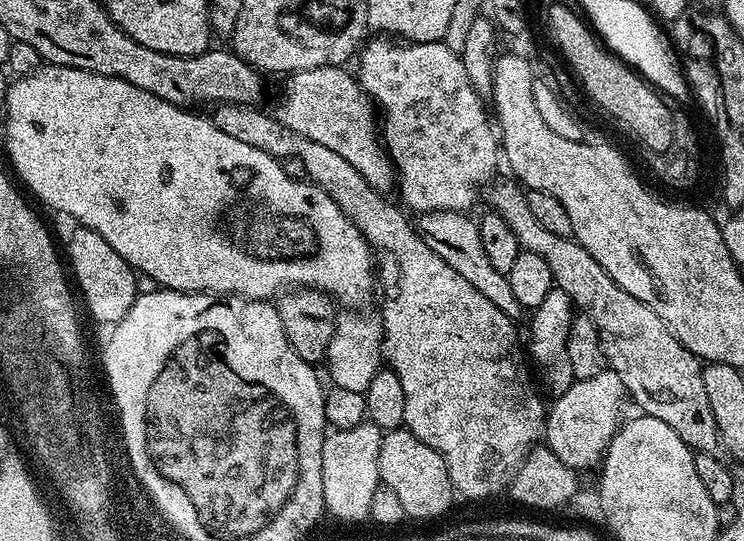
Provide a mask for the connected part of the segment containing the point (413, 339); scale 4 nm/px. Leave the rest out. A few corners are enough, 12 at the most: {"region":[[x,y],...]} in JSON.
{"region":[[271,111],[230,138],[297,160],[400,285],[382,356],[403,427],[484,500],[541,439],[513,317],[342,154]]}

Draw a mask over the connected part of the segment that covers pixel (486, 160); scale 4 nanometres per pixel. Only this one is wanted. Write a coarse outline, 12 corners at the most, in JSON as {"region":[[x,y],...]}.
{"region":[[369,39],[403,207],[471,213],[498,132],[455,47]]}

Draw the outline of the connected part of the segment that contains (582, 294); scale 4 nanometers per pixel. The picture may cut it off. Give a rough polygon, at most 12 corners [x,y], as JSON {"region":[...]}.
{"region":[[515,179],[491,211],[589,316],[639,411],[721,451],[702,361]]}

